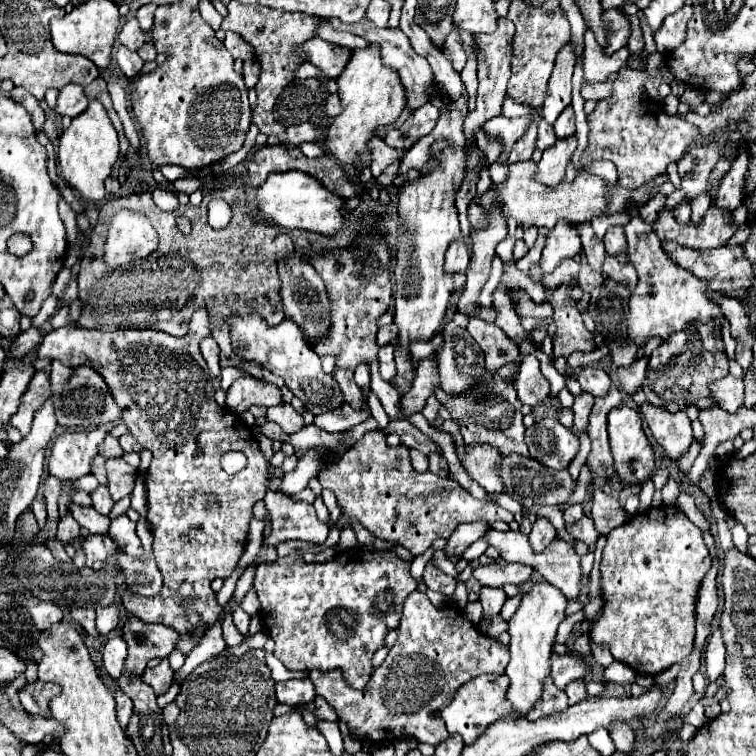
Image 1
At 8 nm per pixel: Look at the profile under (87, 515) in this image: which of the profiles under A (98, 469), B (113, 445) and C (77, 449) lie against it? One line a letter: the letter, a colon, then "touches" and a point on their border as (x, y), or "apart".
A: apart
B: apart
C: apart

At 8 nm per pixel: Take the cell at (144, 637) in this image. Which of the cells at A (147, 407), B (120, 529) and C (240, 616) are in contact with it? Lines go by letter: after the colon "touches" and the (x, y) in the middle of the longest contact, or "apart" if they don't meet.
A: touches (158, 623)
B: apart
C: apart

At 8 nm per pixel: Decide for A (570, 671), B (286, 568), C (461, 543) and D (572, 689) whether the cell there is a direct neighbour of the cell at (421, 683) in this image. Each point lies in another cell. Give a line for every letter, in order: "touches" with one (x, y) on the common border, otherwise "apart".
A: apart
B: touches (343, 678)
C: apart
D: apart

